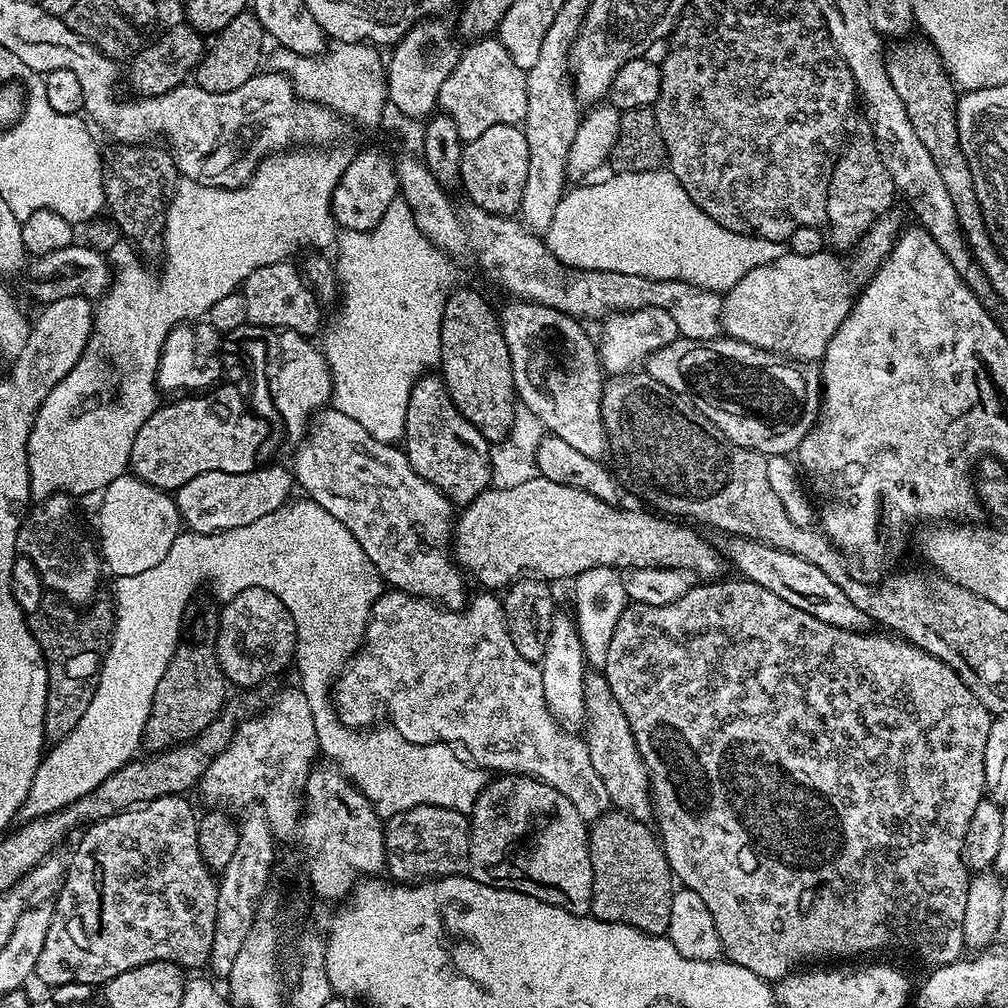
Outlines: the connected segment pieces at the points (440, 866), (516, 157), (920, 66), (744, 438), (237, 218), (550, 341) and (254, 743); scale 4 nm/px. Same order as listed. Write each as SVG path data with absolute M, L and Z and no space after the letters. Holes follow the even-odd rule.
M414 806L410 810L402 810L398 814L387 817L384 826L384 845L388 848L387 863L392 864L391 875L401 881L408 882L413 878L435 878L438 876L459 876L468 872L470 858L469 817L458 810L446 810L446 806Z
M499 124L490 126L478 138L467 141L462 154L462 170L460 184L471 203L478 205L482 210L499 216L515 217L520 211L522 190L526 190L526 170L530 170L530 150L526 146L526 134L523 127L515 124Z
M904 38L887 49L886 63L890 82L894 82L894 90L906 106L906 114L910 114L910 122L914 131L926 150L930 150L930 158L938 166L942 174L942 182L946 182L946 194L954 202L956 220L960 223L972 251L973 259L980 265L981 273L992 268L1001 256L1001 251L986 226L986 218L982 218L982 206L978 206L978 194L974 190L974 178L968 169L968 160L962 154L962 146L958 138L958 122L956 121L956 101L958 89L948 77L942 58L935 46L926 38L912 40Z
M677 338L649 354L646 371L650 378L662 382L662 386L692 401L703 416L710 418L710 422L714 422L714 426L718 426L718 430L730 438L730 442L746 446L763 456L788 456L795 453L802 438L806 438L806 434L815 428L820 418L822 385L820 370L815 363L778 356L775 352L767 352L741 340Z
M300 146L295 150L276 152L273 156L265 158L257 166L256 173L241 188L202 186L195 184L192 180L177 183L168 202L162 257L164 269L160 272L160 280L148 269L151 267L145 263L140 253L131 244L119 242L120 244L113 246L112 252L110 251L110 264L114 269L112 283L108 285L108 291L100 297L95 305L92 336L88 340L86 350L74 366L74 370L70 370L70 374L66 374L66 378L62 378L62 382L58 382L58 386L54 386L54 390L50 390L50 394L46 394L46 398L40 404L40 409L36 411L36 421L32 423L32 432L28 435L28 473L30 474L30 490L33 501L45 500L47 496L53 496L56 492L67 492L75 494L77 497L79 497L78 495L88 496L91 492L100 494L103 493L106 486L110 486L110 482L114 482L114 478L123 476L129 471L128 459L130 458L130 450L134 446L134 438L138 438L138 430L142 430L142 422L146 422L146 418L150 418L150 414L154 414L158 407L156 375L158 374L159 355L162 354L163 343L166 342L167 335L170 334L173 327L183 325L185 321L192 322L195 316L203 317L210 310L210 306L214 306L214 302L219 302L222 298L226 298L226 294L237 291L243 285L244 280L250 274L254 274L254 270L258 270L262 266L287 261L292 257L290 255L298 251L299 248L331 249L335 245L338 239L338 225L332 213L332 199L350 159L349 153L344 153L338 147L332 146L327 150L309 150L307 147ZM111 352L116 352L116 404L111 404L108 400L100 400L100 387L104 384L104 371L108 368L108 355Z
M509 299L509 304L499 309L500 328L506 338L506 346L510 350L512 377L516 383L516 395L519 403L524 404L548 427L551 435L562 438L562 442L574 446L588 458L603 461L604 455L610 452L610 437L604 431L602 418L602 394L606 383L606 375L600 369L602 356L598 351L595 339L588 337L583 323L575 316L568 316L552 308L548 304L536 304L533 300Z
M292 686L257 716L239 721L230 744L210 762L200 779L198 792L212 803L209 805L224 810L231 809L231 804L259 806L275 839L283 842L287 836L297 835L302 815L301 789L317 763L316 756L320 755L310 702L306 702L306 694L299 687Z

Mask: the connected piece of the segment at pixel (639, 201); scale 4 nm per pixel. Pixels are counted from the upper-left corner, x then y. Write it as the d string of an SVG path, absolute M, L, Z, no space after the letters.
M663 167L645 172L616 172L609 180L592 183L584 182L565 191L546 233L549 250L567 268L597 268L607 272L627 270L642 278L681 280L723 294L742 282L750 270L766 266L790 250L789 245L782 240L767 240L726 230L726 226L707 216L690 198L690 194L686 194L682 182L678 182L671 170Z

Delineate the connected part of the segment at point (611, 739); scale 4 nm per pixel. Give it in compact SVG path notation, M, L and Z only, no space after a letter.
M588 670L584 673L583 727L588 728L586 739L590 760L594 762L594 770L598 770L598 778L602 778L602 786L606 786L609 805L615 811L625 812L635 820L651 821L654 816L654 801L648 767L638 750L638 742L634 742L634 730L630 730L626 713L618 703L618 698L614 698L614 690L610 690L610 682L600 670Z

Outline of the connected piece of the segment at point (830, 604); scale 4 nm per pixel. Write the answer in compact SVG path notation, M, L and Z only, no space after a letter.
M728 536L725 541L723 551L730 564L732 559L733 566L740 571L737 573L743 579L778 594L778 598L790 602L790 606L798 606L798 610L806 610L806 614L814 614L814 618L822 622L830 622L832 626L851 632L869 631L869 616L854 606L854 602L846 596L846 590L842 590L842 586L838 586L838 582L834 582L823 570L818 570L814 562L806 562L806 558L798 558L798 554L786 554L786 550L766 546L745 536Z

